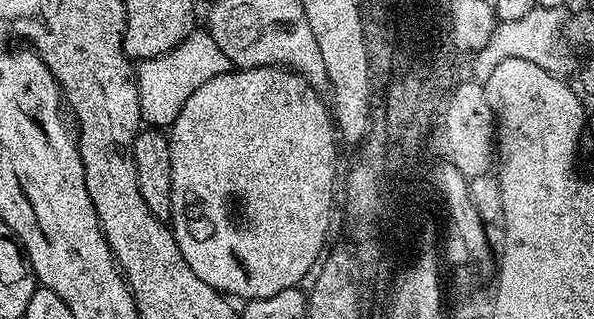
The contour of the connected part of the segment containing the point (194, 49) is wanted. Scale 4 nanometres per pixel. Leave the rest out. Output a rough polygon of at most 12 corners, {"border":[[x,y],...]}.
{"border":[[207,29],[135,67],[141,119],[170,128],[233,69]]}

